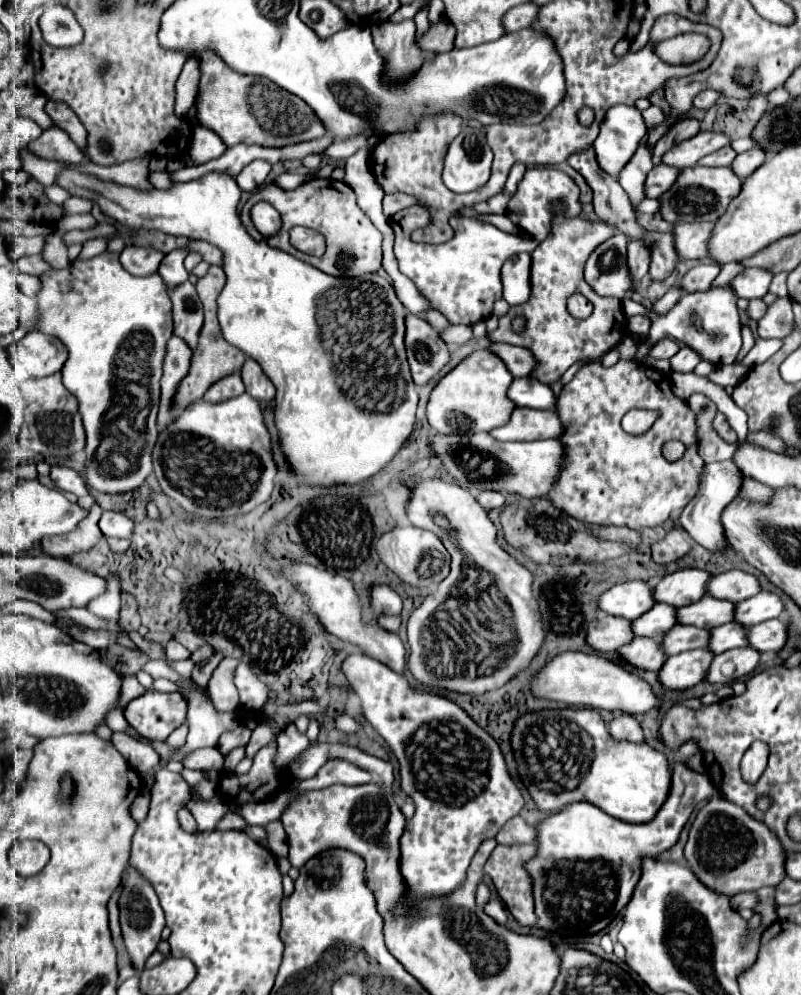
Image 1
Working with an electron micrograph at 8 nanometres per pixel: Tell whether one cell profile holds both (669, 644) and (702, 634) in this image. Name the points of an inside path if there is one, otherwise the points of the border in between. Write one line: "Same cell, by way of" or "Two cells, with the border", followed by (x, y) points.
Same cell, by way of (674, 637)

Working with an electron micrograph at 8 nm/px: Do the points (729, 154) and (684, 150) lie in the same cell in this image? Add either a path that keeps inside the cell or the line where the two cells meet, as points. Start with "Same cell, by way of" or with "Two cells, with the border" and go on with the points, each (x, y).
Two cells, with the border (697, 165), (699, 159), (702, 159), (705, 155), (714, 153), (725, 145), (730, 145)

